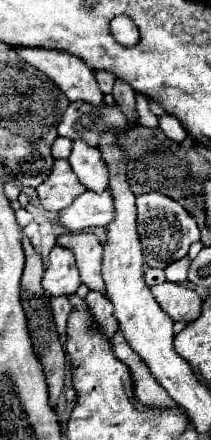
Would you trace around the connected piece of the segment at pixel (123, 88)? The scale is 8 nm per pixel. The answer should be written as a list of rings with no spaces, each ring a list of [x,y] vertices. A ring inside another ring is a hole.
[[[115,79],[113,85],[113,97],[119,103],[119,107],[123,109],[123,113],[131,115],[131,111],[135,111],[135,91],[129,83],[125,83],[123,79]]]

